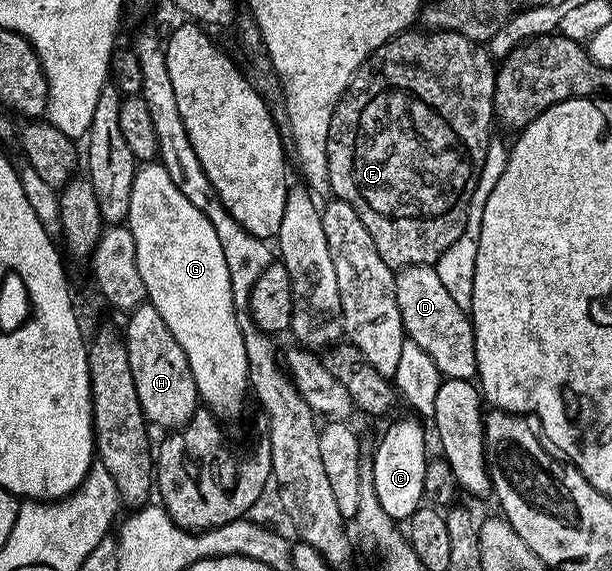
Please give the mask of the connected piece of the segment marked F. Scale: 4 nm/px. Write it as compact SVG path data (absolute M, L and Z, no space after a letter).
M410 28L404 34L397 34L378 48L365 63L353 73L353 79L337 102L331 116L331 132L327 132L327 172L329 188L334 199L351 204L355 212L359 212L359 220L363 220L363 228L371 232L371 240L375 240L375 248L379 248L379 256L383 256L383 264L387 264L396 272L404 266L433 266L463 236L463 228L467 224L471 196L475 192L475 184L479 180L479 172L483 168L483 160L487 156L487 148L491 141L489 129L495 126L493 113L493 93L497 79L497 66L489 57L484 45L471 41L467 36L456 34L450 30L426 32L421 28Z

